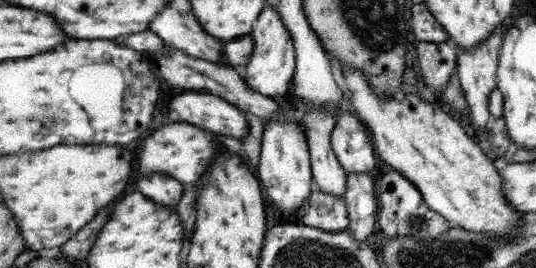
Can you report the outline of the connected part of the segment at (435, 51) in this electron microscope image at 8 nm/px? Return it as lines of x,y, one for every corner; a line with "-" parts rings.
448,42
418,44
418,62
426,82
435,87
439,96
456,78
455,66
458,63
458,50

